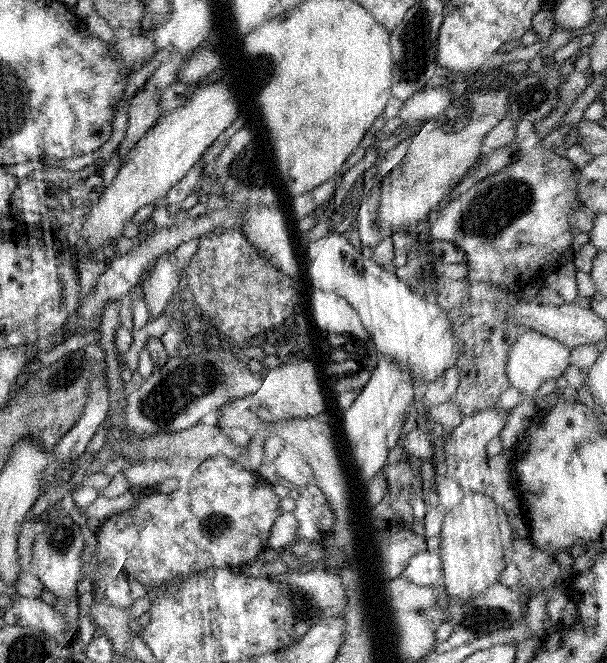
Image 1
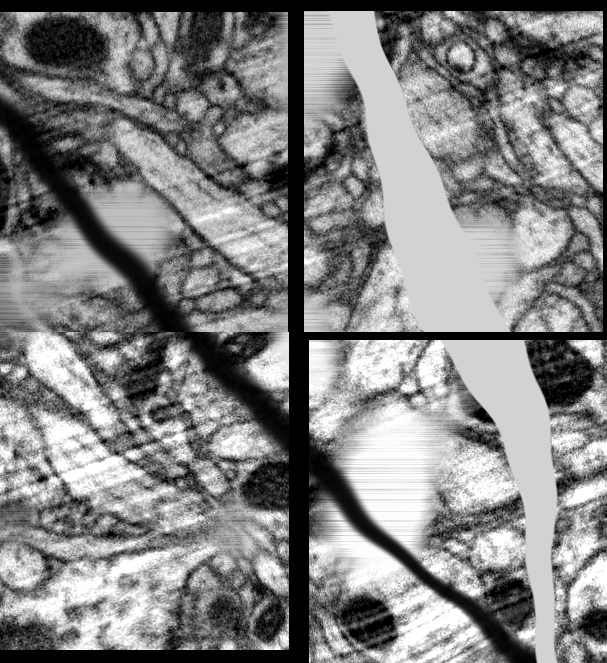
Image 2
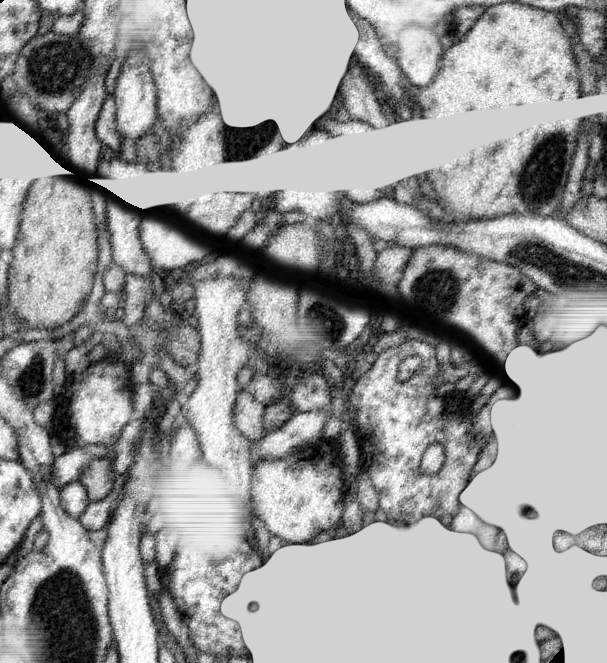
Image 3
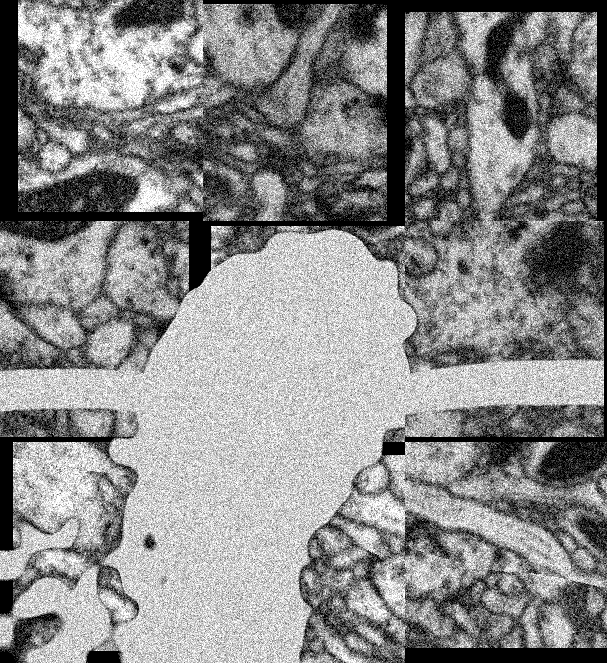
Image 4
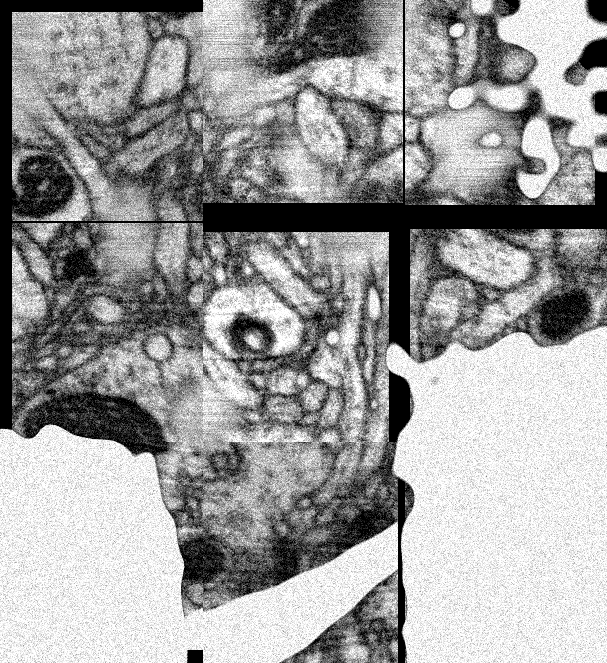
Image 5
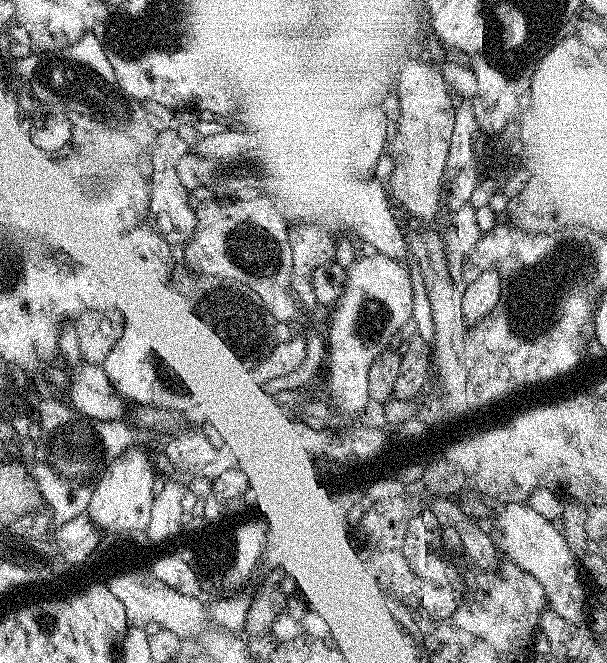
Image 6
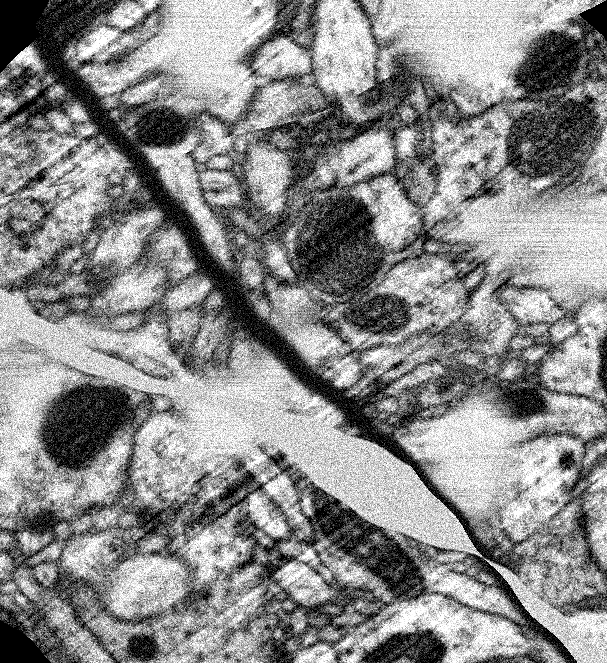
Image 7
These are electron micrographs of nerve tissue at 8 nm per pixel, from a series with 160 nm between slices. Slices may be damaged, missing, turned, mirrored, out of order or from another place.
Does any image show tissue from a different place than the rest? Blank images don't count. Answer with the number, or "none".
none

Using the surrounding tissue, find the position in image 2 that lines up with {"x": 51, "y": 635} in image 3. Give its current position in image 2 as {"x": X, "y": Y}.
{"x": 81, "y": 33}

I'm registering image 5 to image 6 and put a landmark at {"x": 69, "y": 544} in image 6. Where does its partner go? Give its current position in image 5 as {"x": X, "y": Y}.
{"x": 590, "y": 253}

